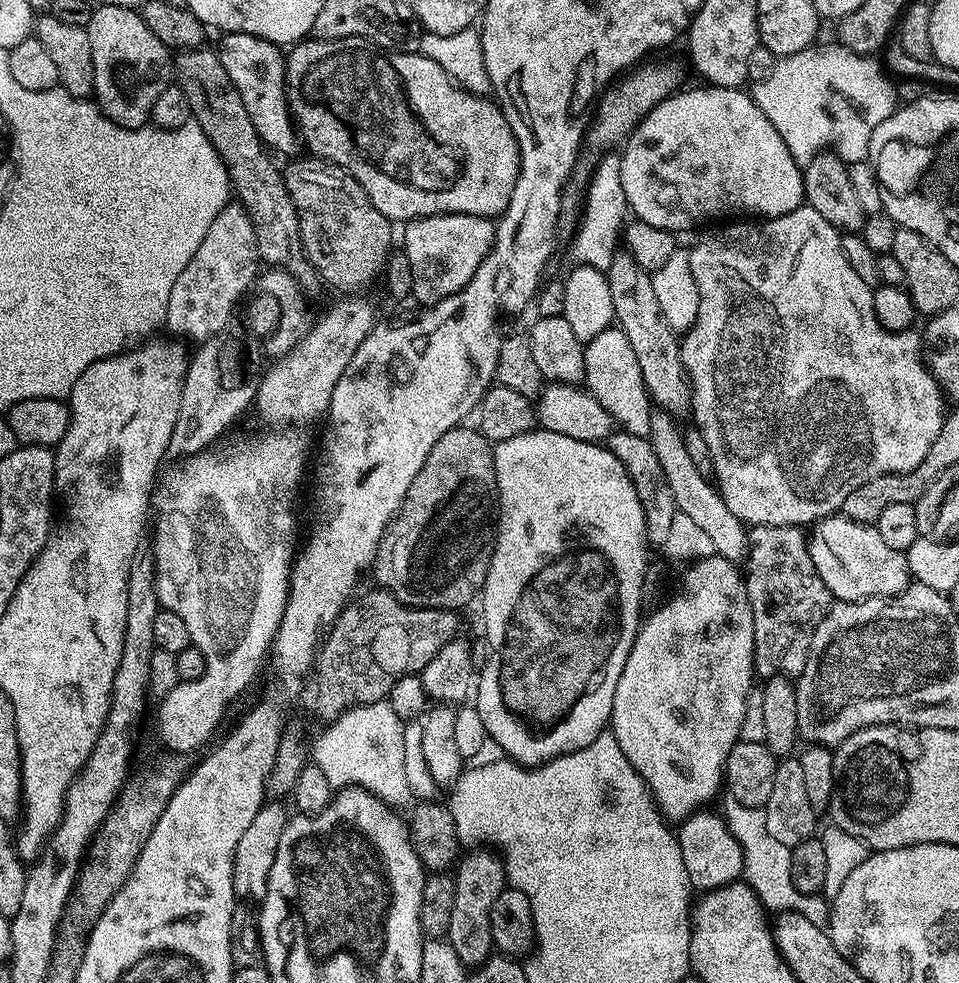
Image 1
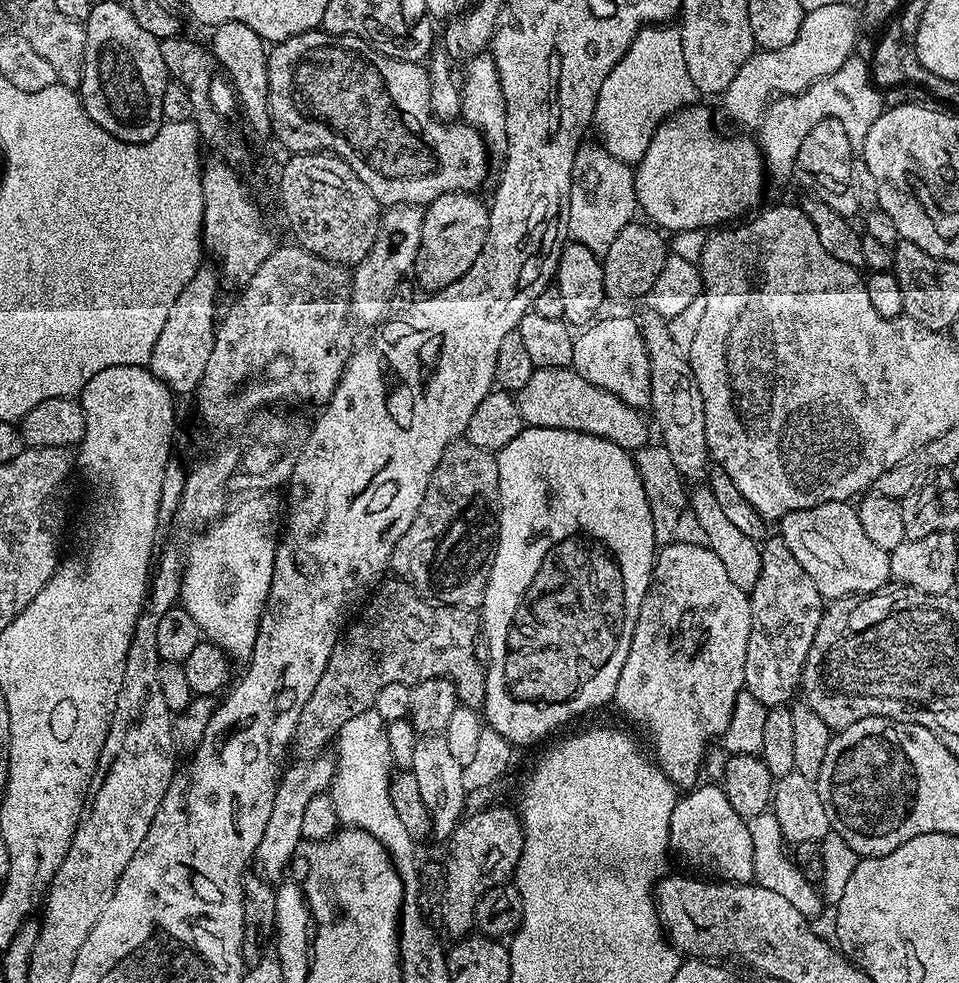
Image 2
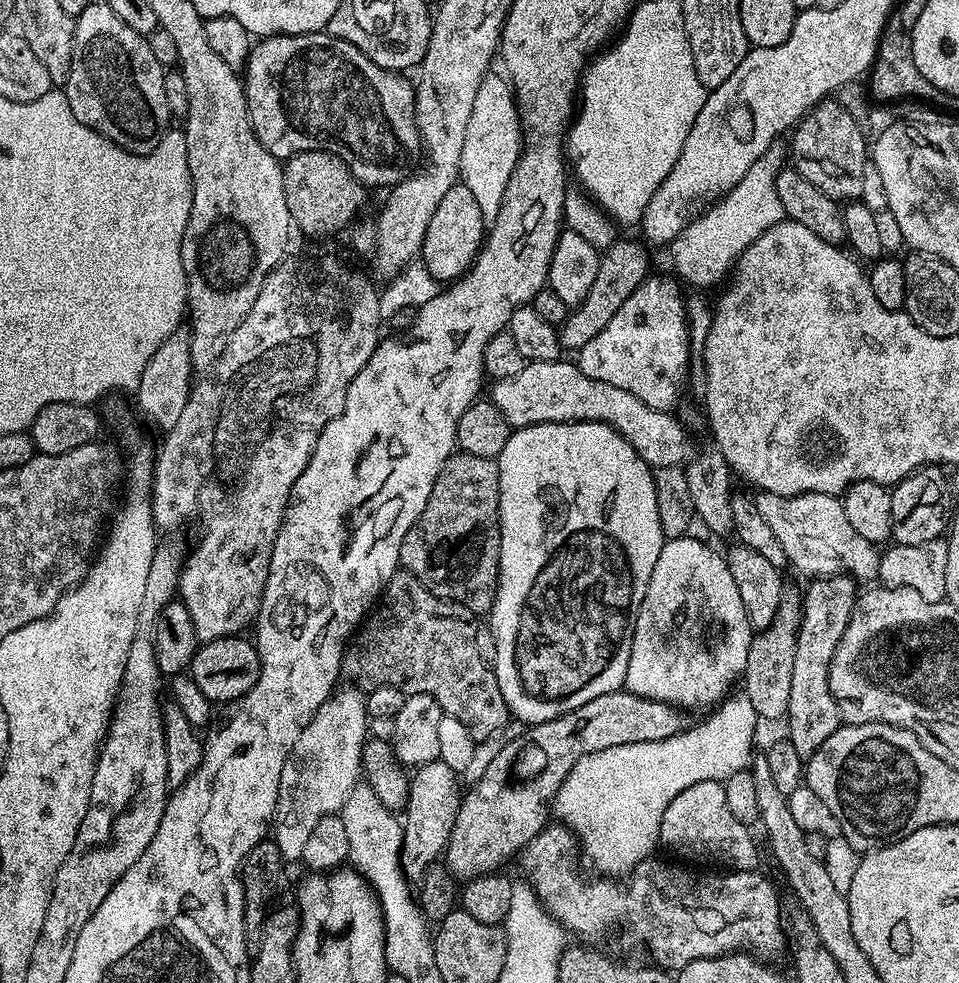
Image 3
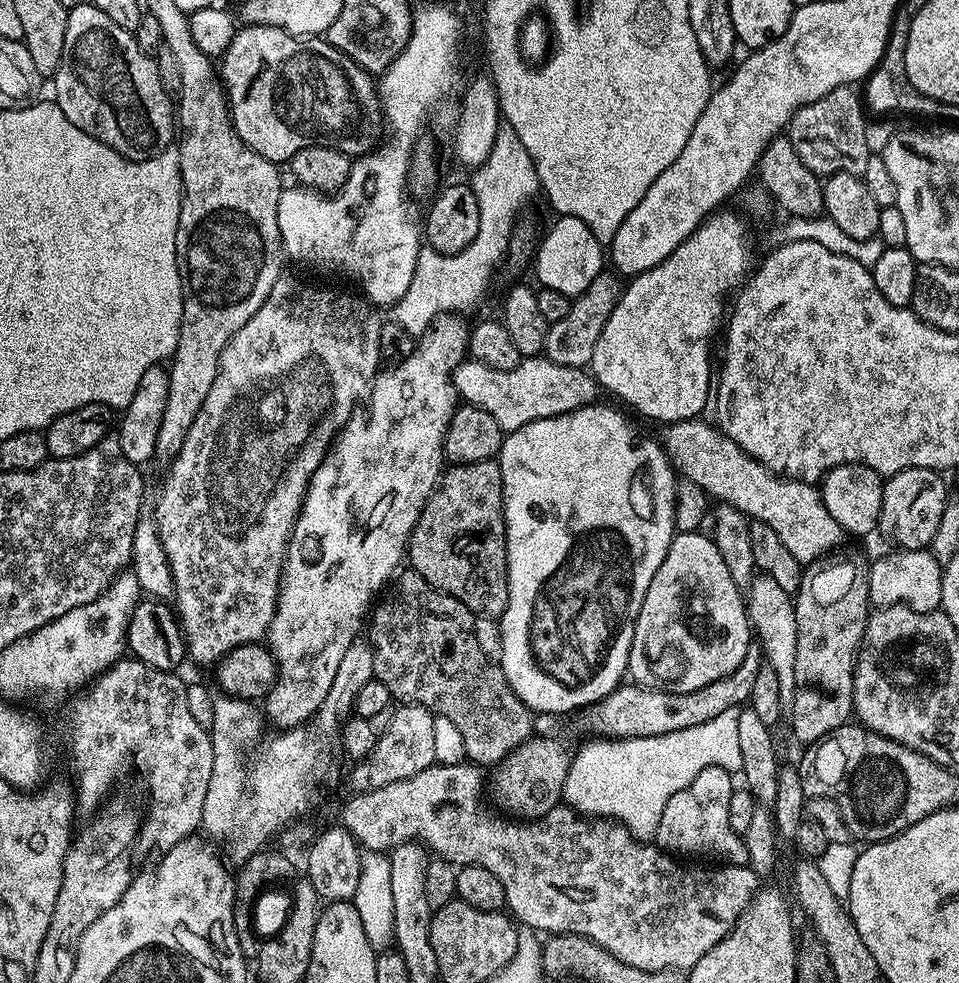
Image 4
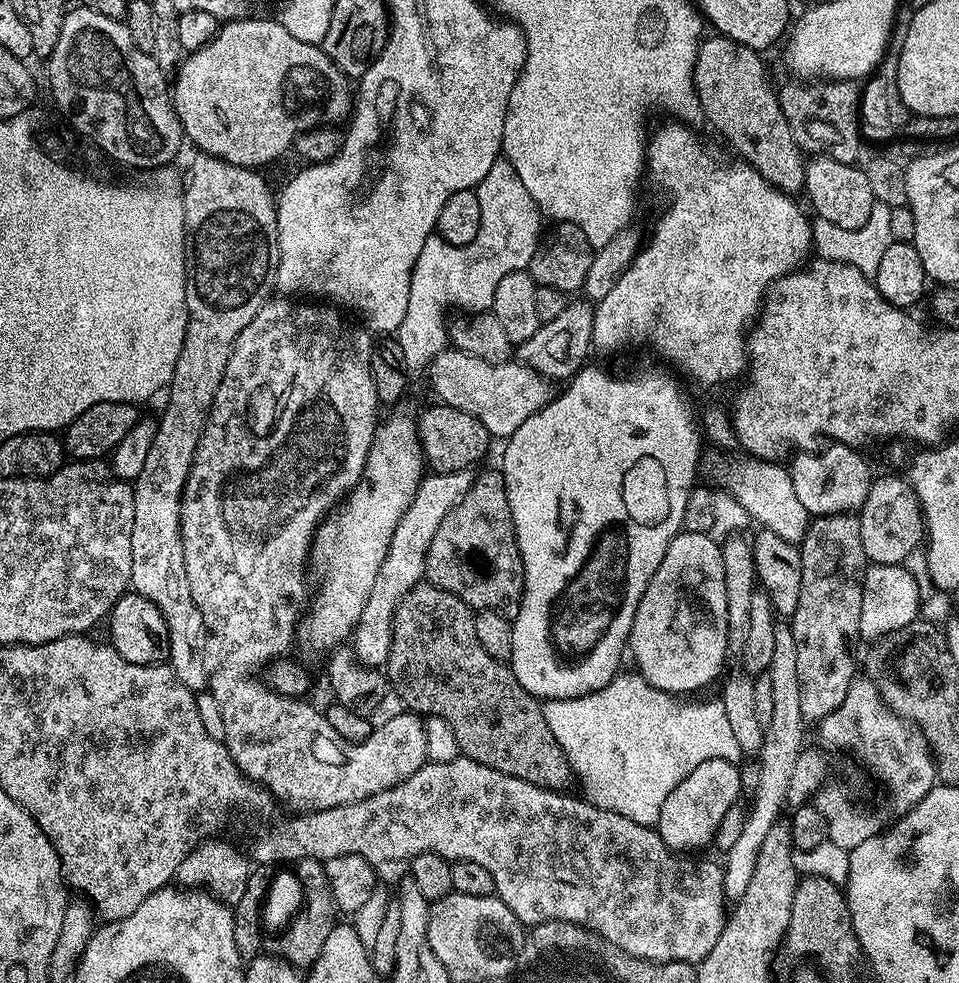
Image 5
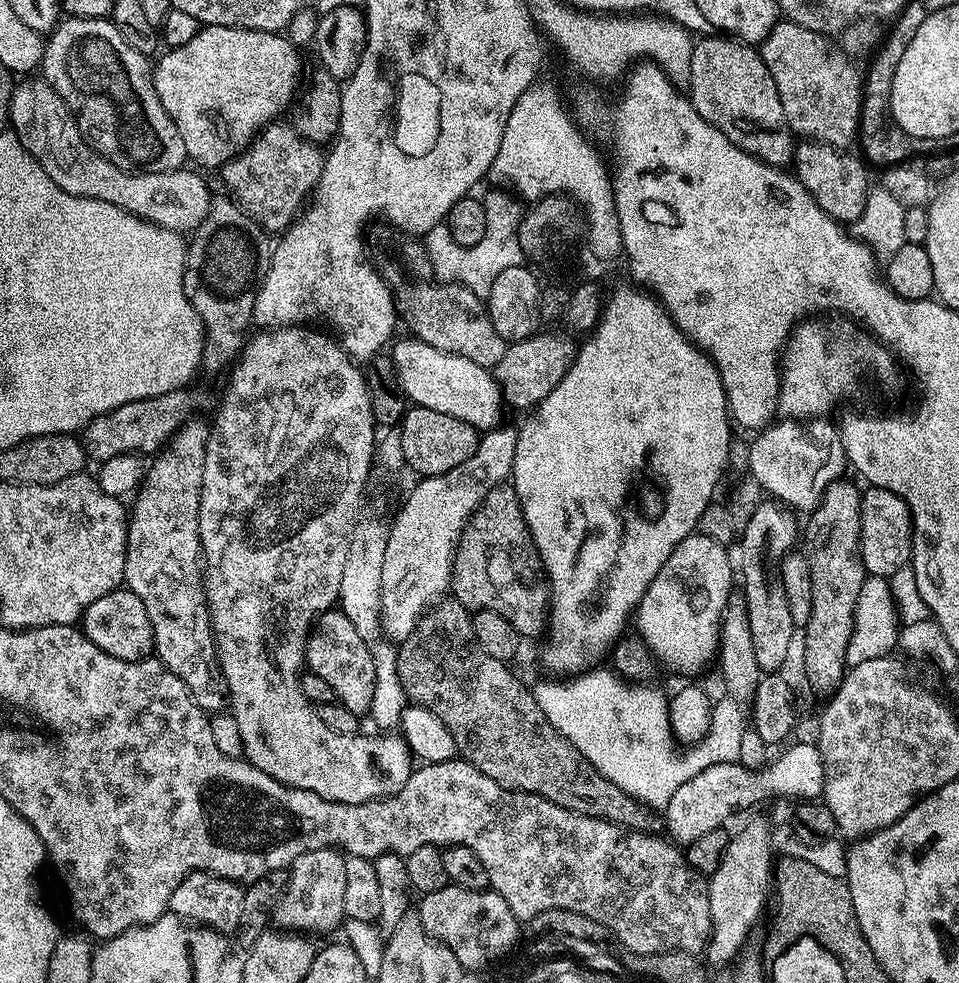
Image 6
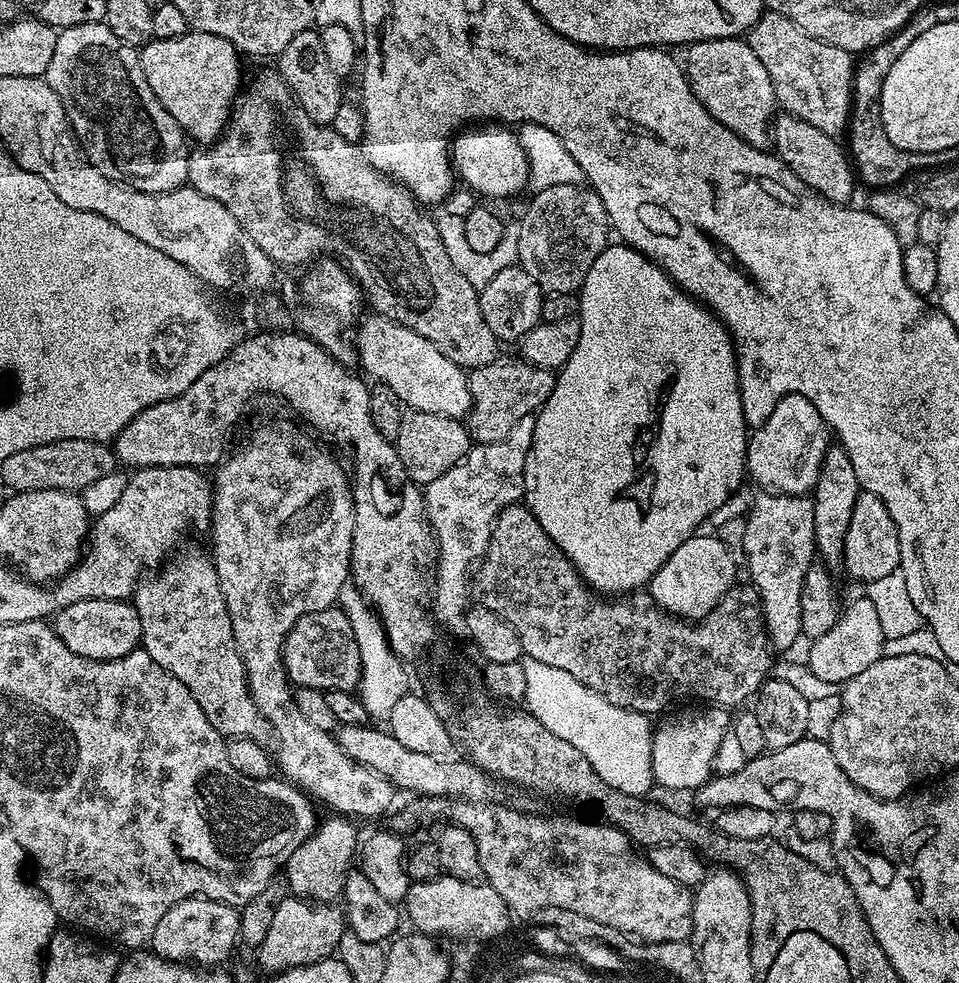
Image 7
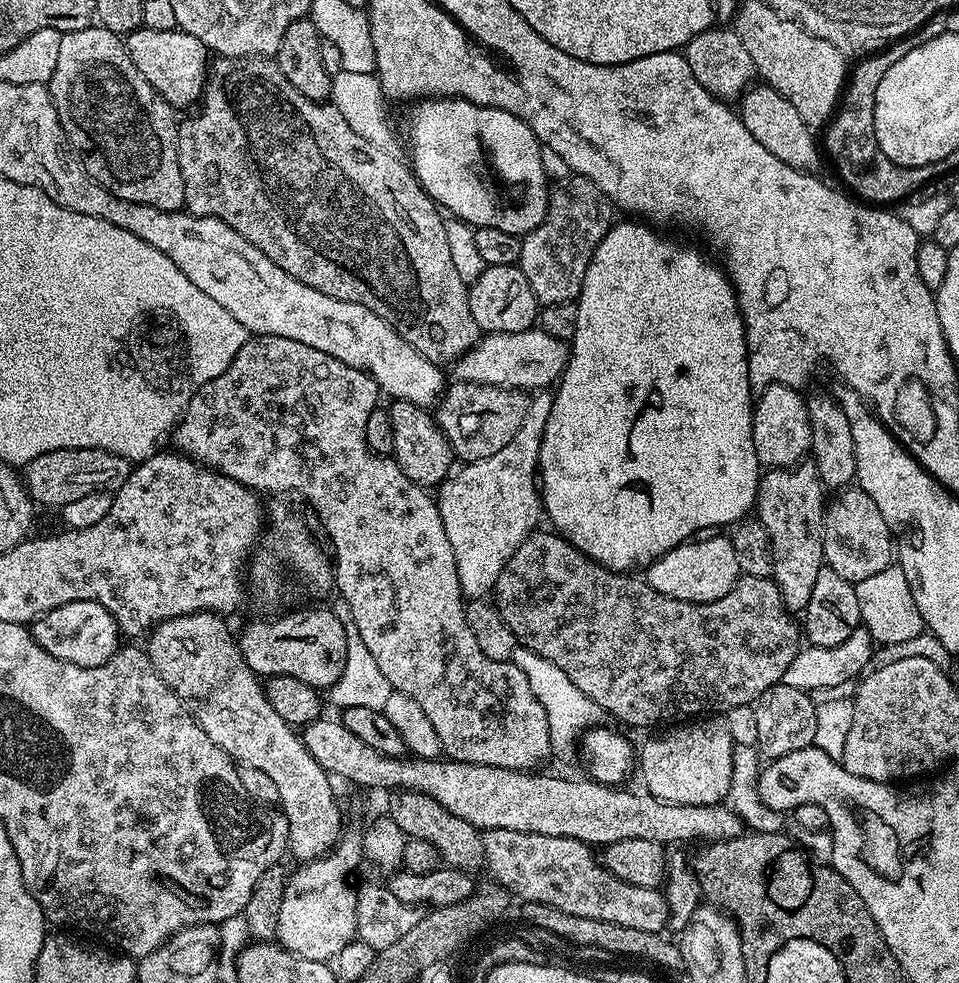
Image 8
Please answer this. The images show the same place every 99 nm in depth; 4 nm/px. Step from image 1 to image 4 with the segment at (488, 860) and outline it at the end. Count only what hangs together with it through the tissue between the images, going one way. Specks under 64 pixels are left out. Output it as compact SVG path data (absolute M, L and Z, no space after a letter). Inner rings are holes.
M753 642L749 644L738 670L718 682L710 682L710 686L698 686L698 690L689 692L665 692L662 688L645 688L642 684L624 682L583 713L584 724L597 737L617 740L657 736L674 730L686 730L689 726L702 726L702 722L710 722L718 718L718 714L726 714L726 710L747 705L752 699L754 681L760 671L762 653L759 643ZM533 735L531 740L522 742L513 752L509 753L504 760L495 765L496 777L490 780L490 796L496 799L495 807L511 814L516 818L539 818L546 815L551 808L557 807L561 803L564 795L564 783L566 774L572 765L573 753L568 752L568 748L560 740L555 740L552 736Z

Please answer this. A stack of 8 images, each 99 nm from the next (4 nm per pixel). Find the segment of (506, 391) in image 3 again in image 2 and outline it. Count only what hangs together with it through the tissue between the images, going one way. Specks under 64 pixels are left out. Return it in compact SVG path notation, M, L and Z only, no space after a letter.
M571 366L535 369L530 382L526 382L526 386L522 386L516 396L516 405L520 407L525 425L534 428L570 430L606 438L614 442L614 446L622 446L630 453L643 448L650 440L649 421L644 421L637 409L626 406L626 402L608 390L594 386L594 382L586 382L586 378L582 378L582 374L578 374Z

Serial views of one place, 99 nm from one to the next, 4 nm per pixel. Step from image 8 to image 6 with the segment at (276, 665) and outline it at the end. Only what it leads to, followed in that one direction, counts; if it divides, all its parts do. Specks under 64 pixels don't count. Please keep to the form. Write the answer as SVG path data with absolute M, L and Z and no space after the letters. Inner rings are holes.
M329 610L321 614L308 634L304 645L304 658L307 671L318 674L334 689L337 701L344 705L350 714L364 718L369 715L375 694L375 660L371 650L362 638L354 633L354 623L341 610ZM328 632L347 632L337 640L328 640Z

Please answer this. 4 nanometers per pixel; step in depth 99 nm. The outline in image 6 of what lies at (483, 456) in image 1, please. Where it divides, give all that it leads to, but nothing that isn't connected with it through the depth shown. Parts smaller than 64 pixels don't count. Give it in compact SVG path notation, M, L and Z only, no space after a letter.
M511 483L491 488L468 519L452 558L451 595L473 613L497 612L521 638L545 631L550 611L550 585L534 546L526 518Z

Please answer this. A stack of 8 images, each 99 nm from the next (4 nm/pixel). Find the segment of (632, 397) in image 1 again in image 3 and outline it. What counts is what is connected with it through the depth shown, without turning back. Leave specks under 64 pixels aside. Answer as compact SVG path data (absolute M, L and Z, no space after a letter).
M649 275L640 283L638 290L634 290L634 294L622 302L618 314L610 318L610 326L606 326L602 334L590 338L590 342L586 342L586 346L578 352L582 374L598 378L598 382L610 382L610 386L618 386L634 394L638 402L646 402L646 406L654 406L654 410L663 412L675 409L675 404L680 400L680 387L688 376L688 312L684 309L681 285L669 276Z

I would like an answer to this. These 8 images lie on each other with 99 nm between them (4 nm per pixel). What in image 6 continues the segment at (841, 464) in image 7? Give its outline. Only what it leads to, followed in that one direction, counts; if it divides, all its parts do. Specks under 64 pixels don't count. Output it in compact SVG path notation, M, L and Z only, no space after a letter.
M841 478L826 486L818 506L807 513L808 525L802 528L802 551L808 558L812 587L810 618L802 625L804 676L825 694L835 692L844 678L844 654L854 624L854 606L866 575L860 557L862 492L859 487L856 489L855 479L848 479Z

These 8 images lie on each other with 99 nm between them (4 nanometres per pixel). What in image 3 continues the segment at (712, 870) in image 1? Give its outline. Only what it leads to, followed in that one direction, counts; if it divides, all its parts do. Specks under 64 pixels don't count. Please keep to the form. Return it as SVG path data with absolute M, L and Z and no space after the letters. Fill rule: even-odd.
M700 780L682 790L666 814L662 814L660 844L677 852L685 861L701 860L704 864L721 864L721 869L754 872L761 867L756 844L748 836L736 836L738 825L730 806L726 803L726 790L719 780ZM688 859L688 860L687 860Z

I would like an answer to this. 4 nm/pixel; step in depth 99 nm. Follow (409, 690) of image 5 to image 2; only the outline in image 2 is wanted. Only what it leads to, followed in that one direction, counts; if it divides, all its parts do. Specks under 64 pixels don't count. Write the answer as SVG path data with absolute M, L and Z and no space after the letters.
M388 578L371 593L359 612L336 641L310 702L302 706L290 745L297 761L321 755L350 718L357 718L375 705L378 690L390 686L390 682L411 686L442 676L455 684L457 701L463 707L483 709L486 668L474 658L474 642L481 635L482 620L473 609L423 600L405 580Z

